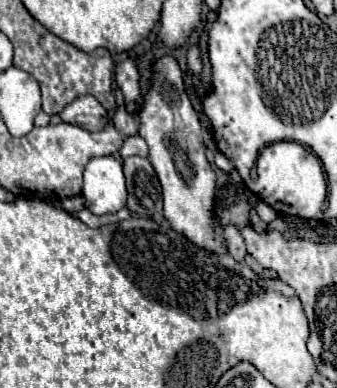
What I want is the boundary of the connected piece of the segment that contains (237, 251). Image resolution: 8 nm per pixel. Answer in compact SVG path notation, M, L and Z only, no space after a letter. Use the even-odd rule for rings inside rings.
M226 226L224 232L222 232L222 236L224 236L224 244L228 248L228 254L234 260L242 262L244 256L246 256L246 246L244 246L244 238L242 238L240 230L236 230L236 226Z

